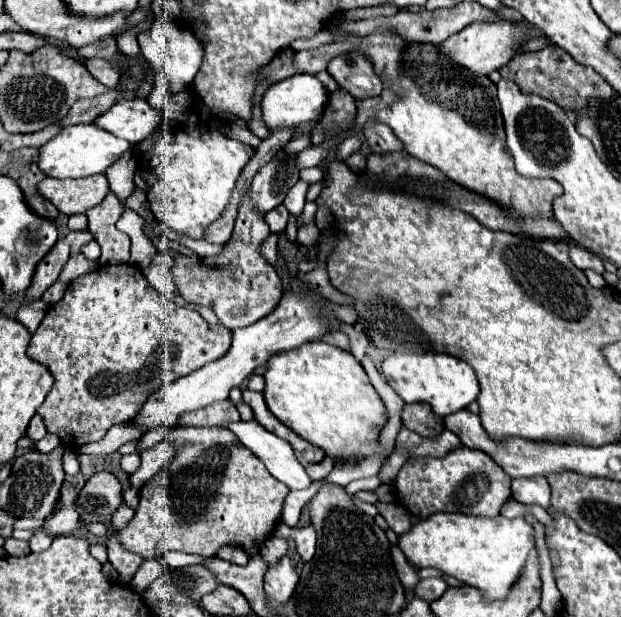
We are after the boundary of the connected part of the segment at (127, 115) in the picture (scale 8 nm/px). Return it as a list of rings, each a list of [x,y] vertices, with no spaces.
[[[121,100],[111,110],[101,114],[95,124],[117,138],[123,138],[131,144],[139,144],[149,138],[161,124],[163,114],[155,110],[147,100]]]

